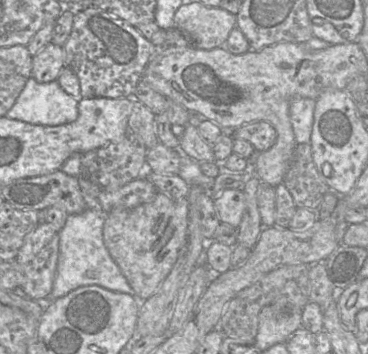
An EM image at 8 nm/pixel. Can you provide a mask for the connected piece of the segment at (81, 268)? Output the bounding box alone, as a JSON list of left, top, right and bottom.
[46,207,146,305]

